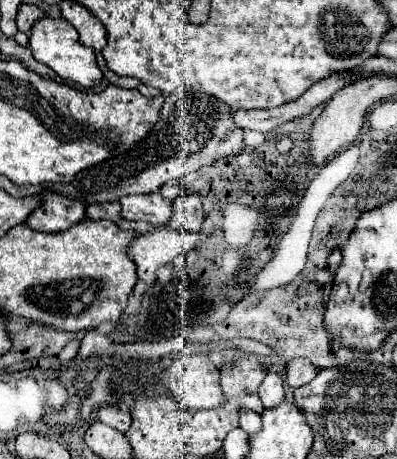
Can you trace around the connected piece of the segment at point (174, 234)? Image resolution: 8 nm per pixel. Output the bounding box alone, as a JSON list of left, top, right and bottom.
[128,228,208,294]

